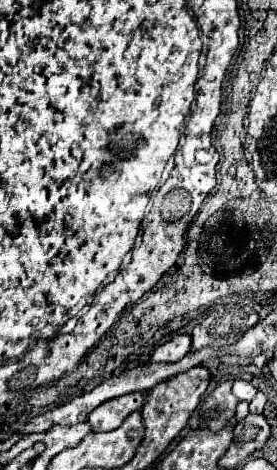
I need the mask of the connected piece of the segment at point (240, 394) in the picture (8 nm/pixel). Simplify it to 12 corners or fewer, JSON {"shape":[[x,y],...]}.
{"shape":[[242,379],[234,381],[232,393],[240,401],[252,401],[258,389]]}

